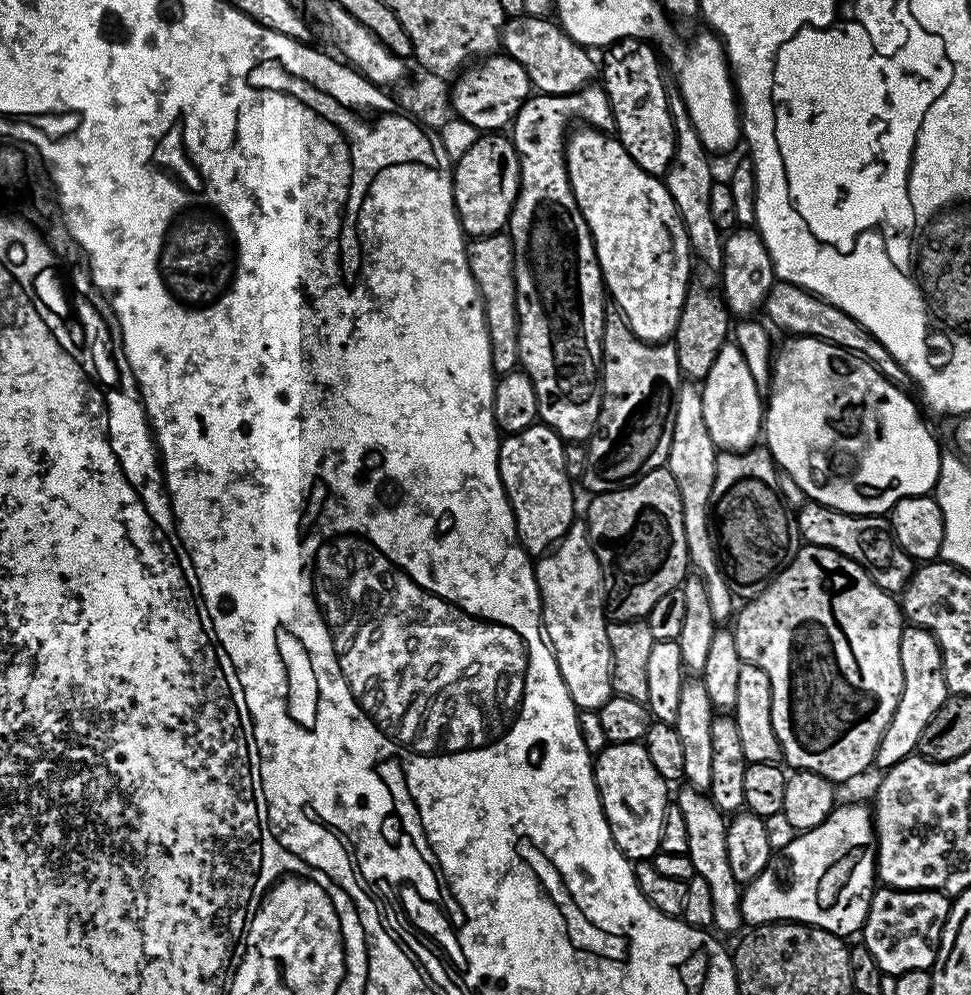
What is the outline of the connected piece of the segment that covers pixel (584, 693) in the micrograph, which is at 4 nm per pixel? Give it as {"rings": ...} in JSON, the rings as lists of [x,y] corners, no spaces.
{"rings":[[[573,522],[564,533],[563,540],[547,554],[541,555],[534,567],[540,591],[542,631],[558,662],[562,682],[566,682],[566,690],[570,690],[570,698],[577,709],[598,710],[614,693],[610,638],[606,638],[609,625],[606,600],[603,595],[592,596],[596,587],[601,587],[602,573],[592,543],[588,540],[587,523]]]}

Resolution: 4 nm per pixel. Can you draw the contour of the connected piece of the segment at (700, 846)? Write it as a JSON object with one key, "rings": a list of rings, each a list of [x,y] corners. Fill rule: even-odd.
{"rings":[[[684,786],[680,793],[675,793],[675,807],[682,810],[682,818],[686,818],[686,834],[688,835],[688,850],[686,855],[692,863],[695,875],[706,878],[706,886],[710,886],[710,895],[714,901],[714,918],[712,923],[715,931],[736,932],[741,931],[742,917],[740,914],[740,898],[742,885],[734,878],[730,871],[730,858],[726,854],[726,827],[725,817],[711,799],[701,799],[702,793],[697,788]],[[696,799],[704,800],[701,804],[695,804]]]}

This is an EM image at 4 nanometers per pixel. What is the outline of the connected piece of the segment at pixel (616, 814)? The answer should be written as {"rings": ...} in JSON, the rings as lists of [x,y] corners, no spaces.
{"rings":[[[605,743],[603,747],[600,753],[595,753],[594,771],[596,789],[610,826],[610,834],[618,850],[622,850],[629,860],[652,860],[660,851],[662,822],[670,806],[669,781],[664,780],[658,770],[654,770],[654,762],[650,762],[650,754],[643,743]]]}

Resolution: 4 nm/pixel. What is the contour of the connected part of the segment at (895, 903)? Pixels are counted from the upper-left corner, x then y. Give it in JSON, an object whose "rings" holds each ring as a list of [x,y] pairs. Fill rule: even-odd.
{"rings":[[[880,886],[873,891],[872,901],[868,907],[868,917],[864,920],[862,929],[862,942],[866,946],[866,950],[870,950],[870,954],[874,954],[874,962],[878,962],[881,973],[890,974],[889,977],[895,978],[904,975],[905,972],[922,972],[931,969],[937,963],[936,951],[940,948],[940,935],[944,932],[944,923],[948,920],[948,902],[949,897],[940,891],[912,891],[910,889],[898,889]]]}

